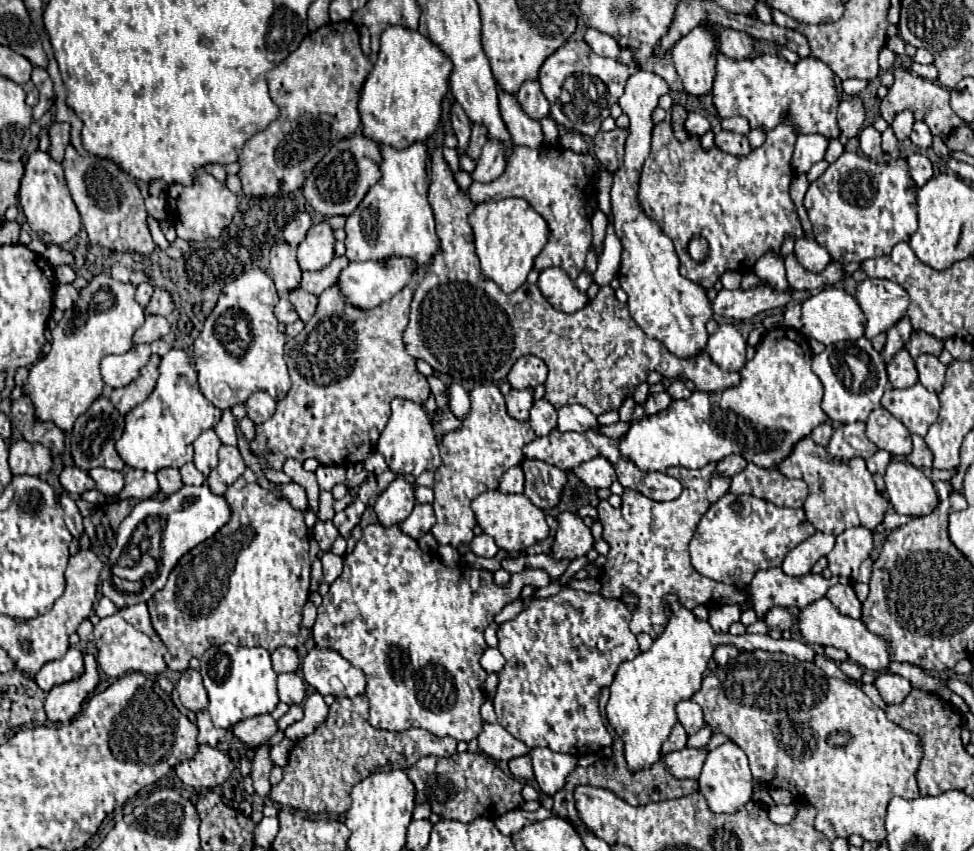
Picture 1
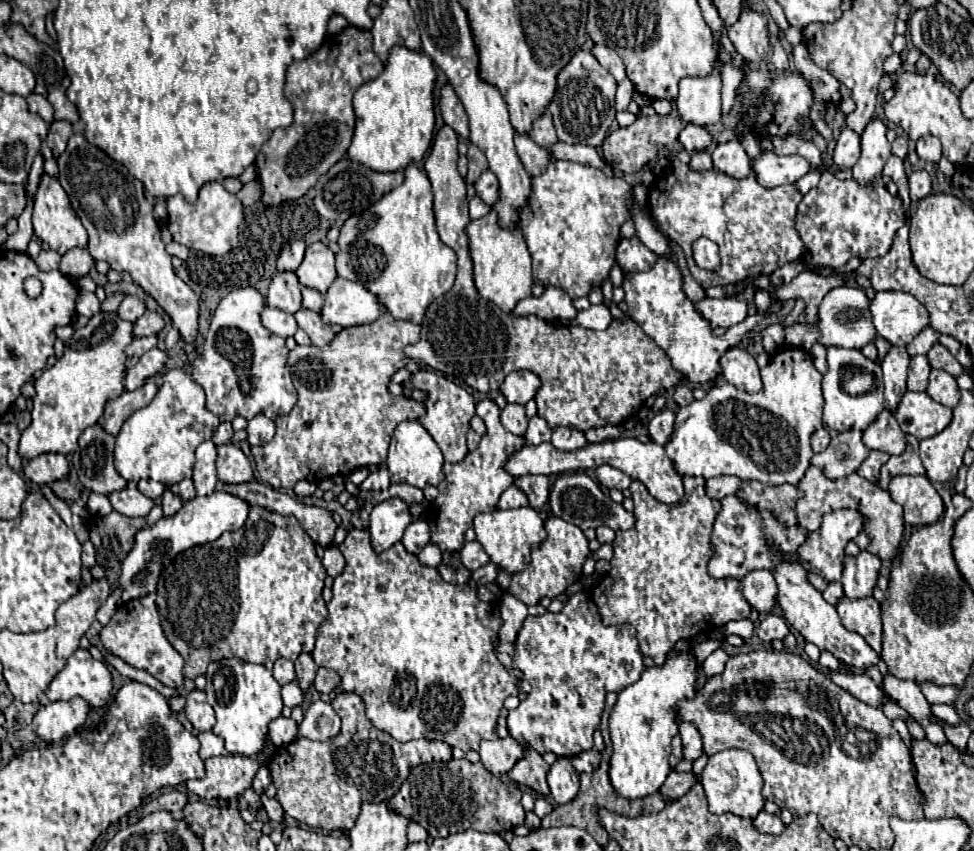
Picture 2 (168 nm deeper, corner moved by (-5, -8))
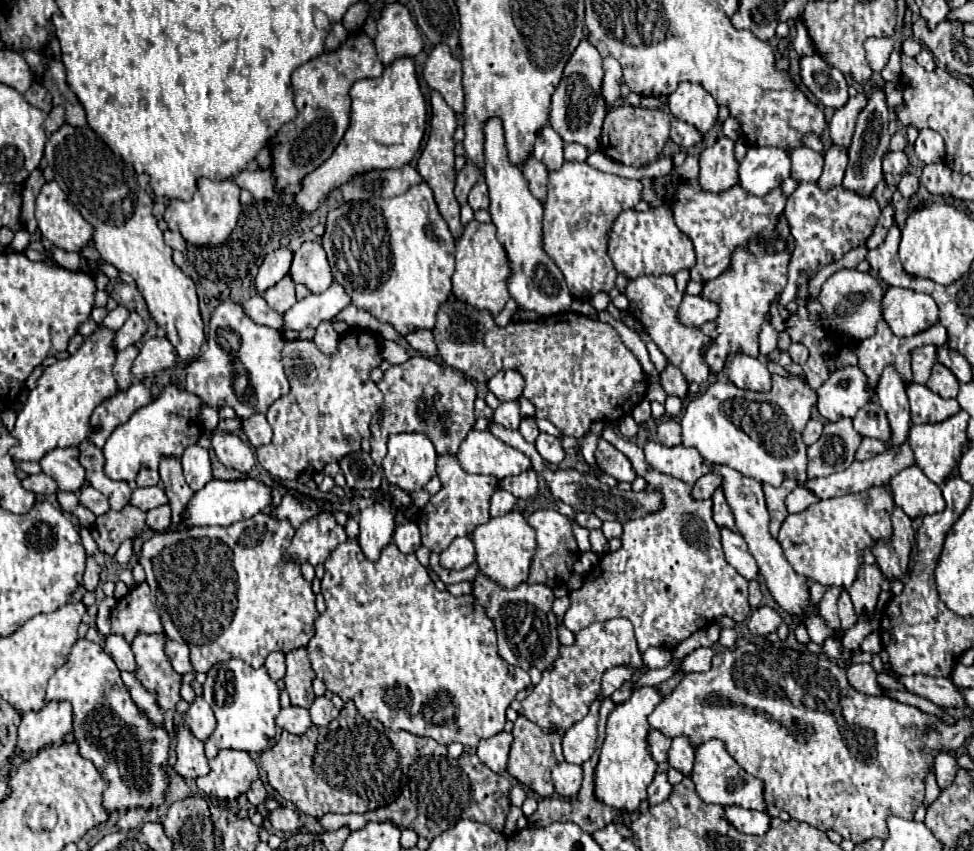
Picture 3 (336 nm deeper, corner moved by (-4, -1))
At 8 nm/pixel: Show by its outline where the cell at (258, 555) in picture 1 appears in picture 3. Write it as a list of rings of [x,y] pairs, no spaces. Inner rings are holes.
[[[258,513],[252,519],[244,519],[238,523],[232,523],[228,527],[190,527],[190,529],[182,529],[182,531],[164,531],[164,533],[154,533],[150,539],[146,539],[142,543],[138,561],[144,567],[146,573],[146,583],[150,585],[152,591],[152,599],[154,599],[154,607],[160,611],[162,615],[162,627],[164,633],[178,643],[186,643],[190,647],[190,659],[194,665],[196,673],[206,673],[212,665],[220,663],[220,661],[228,661],[228,659],[242,659],[244,663],[248,663],[250,667],[262,667],[268,653],[272,651],[282,651],[282,653],[290,653],[298,647],[306,647],[310,637],[314,635],[314,621],[318,619],[318,611],[316,611],[316,595],[312,593],[312,585],[302,577],[300,573],[300,565],[290,563],[290,561],[282,561],[282,553],[288,549],[288,543],[292,541],[294,535],[294,527],[288,521],[278,521],[274,517],[270,517],[268,513]]]

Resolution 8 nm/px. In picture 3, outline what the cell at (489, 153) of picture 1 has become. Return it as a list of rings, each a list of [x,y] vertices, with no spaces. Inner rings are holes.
[[[480,179],[480,181],[472,187],[472,191],[470,191],[470,195],[468,195],[468,205],[470,205],[474,211],[478,211],[478,209],[488,209],[488,203],[490,203],[490,199],[488,199],[488,187],[486,187],[484,179]]]

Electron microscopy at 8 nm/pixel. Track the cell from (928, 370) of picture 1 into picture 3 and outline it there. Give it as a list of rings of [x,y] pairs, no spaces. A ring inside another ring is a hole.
[[[936,363],[932,367],[932,375],[926,383],[934,393],[938,393],[940,397],[944,399],[950,399],[950,397],[956,397],[958,395],[958,379],[952,375],[952,371],[948,371],[944,365]]]

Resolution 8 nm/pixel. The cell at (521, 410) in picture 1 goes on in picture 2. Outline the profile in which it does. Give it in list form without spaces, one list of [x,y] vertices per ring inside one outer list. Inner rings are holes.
[[[507,404],[501,410],[501,424],[509,432],[523,436],[525,430],[527,430],[527,424],[529,424],[529,418],[525,414],[525,406],[521,406],[521,404]]]

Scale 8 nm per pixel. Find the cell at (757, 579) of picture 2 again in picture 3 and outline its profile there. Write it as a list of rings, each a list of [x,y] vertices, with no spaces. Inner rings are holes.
[[[726,527],[720,529],[722,533],[722,547],[726,553],[726,561],[748,581],[756,579],[758,575],[758,565],[754,561],[754,557],[748,551],[748,545],[744,541],[744,537],[736,531],[728,531]]]

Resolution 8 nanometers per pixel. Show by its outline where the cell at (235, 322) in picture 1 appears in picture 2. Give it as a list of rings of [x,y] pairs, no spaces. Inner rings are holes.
[[[239,288],[229,292],[221,304],[217,306],[209,332],[205,336],[203,352],[193,360],[193,380],[205,390],[207,394],[207,408],[219,416],[221,422],[231,422],[235,416],[243,416],[245,420],[251,420],[257,414],[265,414],[267,418],[275,420],[279,416],[285,416],[291,412],[291,408],[297,404],[297,390],[291,382],[291,374],[287,370],[287,346],[285,340],[277,334],[269,332],[261,322],[261,310],[265,308],[265,296],[257,288]],[[241,380],[247,380],[251,384],[249,392],[241,390]]]

